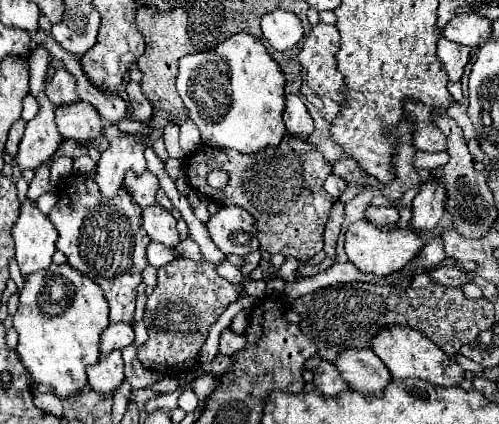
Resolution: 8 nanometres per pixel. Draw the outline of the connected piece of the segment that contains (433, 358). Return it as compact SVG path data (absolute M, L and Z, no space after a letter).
M404 325L388 327L388 331L382 331L372 339L370 347L390 369L394 379L420 377L434 385L458 385L464 379L464 369L456 361L448 359L448 355L436 343L432 343L424 333L412 327L404 327Z

